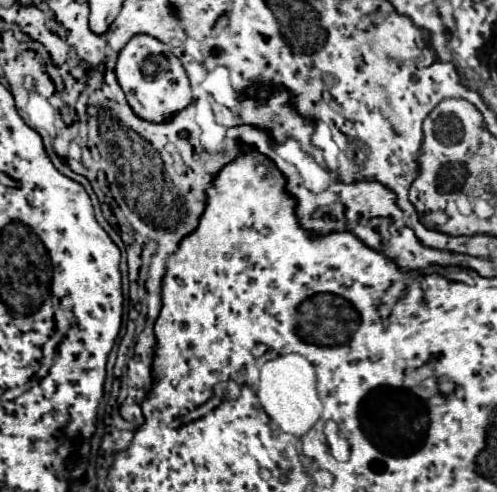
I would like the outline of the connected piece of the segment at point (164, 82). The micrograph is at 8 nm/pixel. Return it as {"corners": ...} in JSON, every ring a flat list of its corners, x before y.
{"corners":[[135,35,119,53,115,67,117,81,125,91,127,103,133,113,145,121,161,123,169,121,173,113,179,113,187,105,193,103,191,85,181,61,171,53,171,49,157,41,151,35]]}

